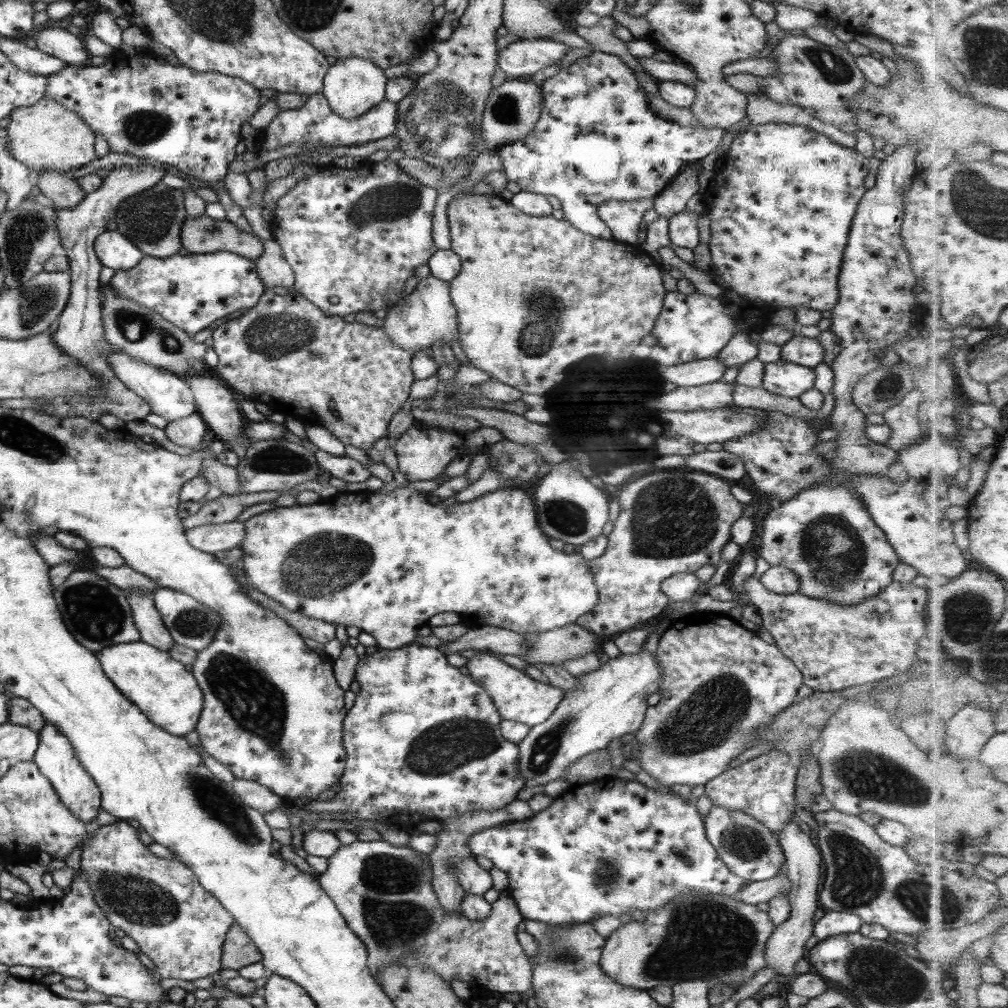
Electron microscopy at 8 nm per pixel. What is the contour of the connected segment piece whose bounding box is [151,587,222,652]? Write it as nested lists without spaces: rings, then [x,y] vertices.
[[[155,588],[151,599],[155,610],[160,614],[163,626],[167,629],[174,644],[190,648],[195,652],[199,652],[211,644],[222,621],[218,617],[218,612],[202,605],[187,594],[167,588]]]

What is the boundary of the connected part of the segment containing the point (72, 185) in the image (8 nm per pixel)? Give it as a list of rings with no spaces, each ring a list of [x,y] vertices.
[[[46,170],[39,172],[36,185],[40,188],[40,193],[49,198],[54,207],[65,209],[77,206],[86,195],[74,180],[75,178],[69,176],[68,172]]]

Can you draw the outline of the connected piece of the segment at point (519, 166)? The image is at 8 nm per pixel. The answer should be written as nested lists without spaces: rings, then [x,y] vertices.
[[[592,51],[589,56],[578,58],[566,68],[559,69],[553,76],[546,78],[539,84],[539,87],[542,92],[542,106],[534,129],[529,134],[526,134],[524,138],[509,145],[500,146],[497,149],[497,153],[501,159],[502,171],[505,173],[506,179],[515,182],[521,191],[557,198],[561,205],[562,218],[569,222],[575,230],[579,230],[583,234],[588,234],[593,238],[613,240],[609,227],[605,226],[605,223],[598,217],[596,210],[600,204],[608,200],[633,202],[634,200],[643,200],[644,198],[654,198],[685,168],[688,162],[696,162],[707,156],[709,152],[713,152],[723,136],[723,130],[719,128],[680,125],[661,119],[653,114],[649,109],[649,103],[646,101],[644,91],[633,76],[631,69],[626,66],[621,58],[605,52]]]

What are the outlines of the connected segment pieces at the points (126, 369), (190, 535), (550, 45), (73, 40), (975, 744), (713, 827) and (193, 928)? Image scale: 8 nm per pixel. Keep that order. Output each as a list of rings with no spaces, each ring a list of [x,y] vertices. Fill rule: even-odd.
[[[119,351],[111,353],[107,357],[107,361],[110,364],[109,368],[115,374],[115,378],[130,392],[140,396],[148,404],[150,412],[161,416],[165,422],[181,420],[196,412],[193,395],[182,378],[164,369],[157,369],[157,366],[149,366],[144,362],[137,361],[137,359],[133,359]]]
[[[239,521],[196,526],[184,532],[189,546],[202,553],[212,554],[238,548],[244,538],[244,524]]]
[[[521,39],[506,44],[496,51],[496,67],[506,74],[506,79],[532,75],[546,66],[559,63],[559,59],[567,52],[569,46],[550,39]]]
[[[43,27],[33,35],[33,39],[41,52],[58,58],[67,66],[88,65],[89,54],[84,42],[65,29]]]
[[[972,702],[947,723],[947,753],[955,758],[980,758],[981,751],[996,733],[995,713]]]
[[[711,806],[707,815],[702,818],[707,841],[732,874],[755,882],[775,877],[784,869],[785,856],[778,840],[756,819],[745,815],[741,810],[727,810],[719,806]]]
[[[119,819],[115,824],[97,828],[89,838],[82,842],[83,848],[81,848],[81,854],[79,854],[79,876],[83,877],[88,884],[94,905],[101,909],[109,925],[113,926],[114,929],[117,928],[123,931],[125,936],[128,936],[135,942],[138,950],[143,952],[143,954],[153,962],[155,965],[154,970],[158,978],[180,978],[181,980],[192,981],[197,980],[197,978],[205,978],[205,976],[215,976],[216,972],[220,970],[222,942],[225,939],[227,931],[229,931],[229,927],[231,927],[231,924],[234,924],[233,918],[231,918],[230,914],[221,906],[221,903],[199,884],[198,878],[193,872],[190,872],[184,865],[181,865],[173,859],[168,860],[153,856],[153,854],[147,850],[147,847],[137,839],[137,833],[138,831],[131,828],[125,821]]]

